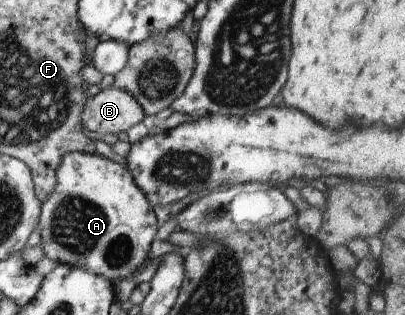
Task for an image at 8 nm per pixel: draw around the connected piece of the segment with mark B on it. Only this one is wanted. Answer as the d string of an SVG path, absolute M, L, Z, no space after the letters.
M110 86L89 97L80 110L82 127L94 133L118 134L144 119L138 102L121 89Z

